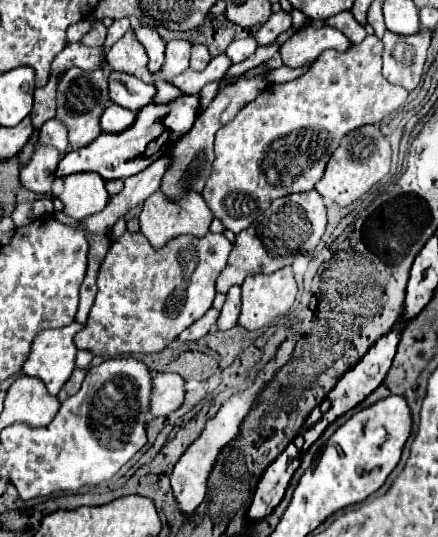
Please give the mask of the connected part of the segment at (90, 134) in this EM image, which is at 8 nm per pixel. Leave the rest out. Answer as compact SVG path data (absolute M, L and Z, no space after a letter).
M69 69L69 73L65 73L65 77L57 87L57 119L65 121L69 129L69 143L73 147L89 145L103 131L99 119L103 111L111 105L107 77L109 77L107 69L95 69L95 71Z

